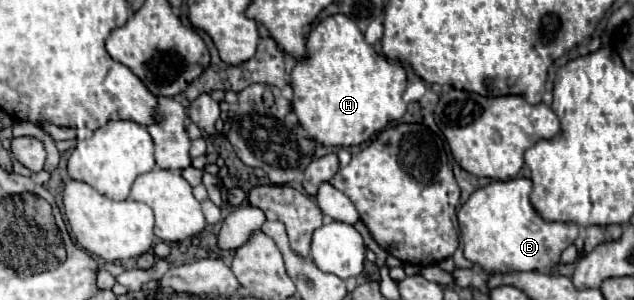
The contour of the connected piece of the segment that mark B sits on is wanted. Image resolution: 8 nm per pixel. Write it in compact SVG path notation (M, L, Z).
M527 178L491 182L489 186L471 194L471 198L457 212L467 260L485 270L495 270L501 274L529 270L547 272L559 262L561 252L579 236L579 226L571 222L541 220L529 202L529 194L531 180Z

